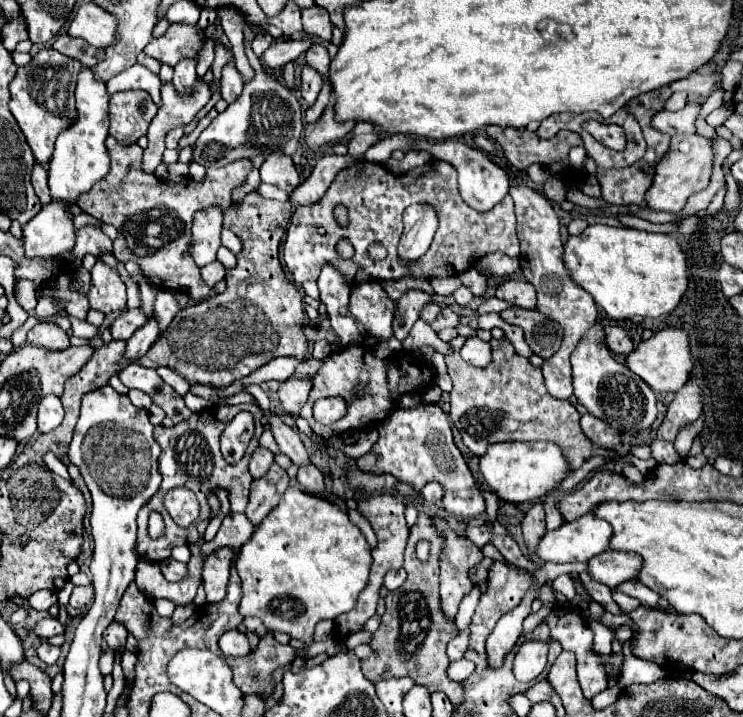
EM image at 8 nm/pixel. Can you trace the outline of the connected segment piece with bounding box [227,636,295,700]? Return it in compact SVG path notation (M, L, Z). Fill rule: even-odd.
M265 636L259 640L259 646L255 652L244 657L227 657L227 664L233 670L235 686L244 695L262 691L267 700L274 690L273 670L277 666L285 666L293 662L293 658L295 658L295 650L289 644L283 646L277 640L273 640L273 636Z

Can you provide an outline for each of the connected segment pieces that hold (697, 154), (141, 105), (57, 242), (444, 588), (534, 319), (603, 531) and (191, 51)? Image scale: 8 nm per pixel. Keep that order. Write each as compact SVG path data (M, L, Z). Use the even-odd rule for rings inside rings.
M697 132L685 136L673 136L671 148L667 156L663 156L663 160L657 164L653 186L647 192L649 208L663 212L679 212L691 194L705 190L713 174L713 148L715 142Z
M145 90L117 92L109 100L109 118L111 118L109 134L113 138L117 138L121 144L133 144L133 142L137 142L139 136L147 134L149 122L153 120L155 114L157 114L157 104L153 102L153 98L151 98L149 92L145 92Z
M51 202L41 208L41 212L31 220L31 224L25 224L23 228L23 244L25 244L25 256L27 258L49 258L63 254L65 250L71 250L75 242L75 230L73 220L67 216L63 204Z
M433 520L435 528L445 536L445 550L441 554L441 608L447 618L455 618L459 602L473 590L469 570L485 556L465 536L459 536L445 522Z
M511 308L511 310L503 310L501 318L509 324L523 328L525 340L531 344L531 350L545 360L551 358L561 346L563 328L555 320L543 316L537 310Z
M591 512L561 524L557 530L547 530L535 548L535 556L543 562L585 562L591 556L609 548L611 526L595 518Z
M171 24L169 30L163 36L153 38L143 52L159 62L175 66L181 58L195 58L203 40L205 36L199 26Z

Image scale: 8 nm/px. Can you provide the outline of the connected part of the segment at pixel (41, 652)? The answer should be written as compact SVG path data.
M43 642L39 648L37 648L37 656L45 662L45 664L55 664L61 656L61 646L53 646L49 642Z

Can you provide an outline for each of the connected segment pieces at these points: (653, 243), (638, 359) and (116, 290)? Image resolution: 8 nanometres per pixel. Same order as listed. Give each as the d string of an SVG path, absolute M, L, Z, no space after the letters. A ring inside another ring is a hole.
M593 224L583 234L569 236L563 244L563 264L571 280L589 292L611 320L669 314L679 304L689 280L685 254L671 236L605 224Z
M663 328L657 334L653 334L649 340L643 340L631 354L627 354L625 364L631 372L643 378L653 388L653 392L661 392L661 394L679 392L679 388L687 384L689 372L693 370L687 334L679 328Z
M101 260L91 270L91 290L87 294L93 310L101 310L103 314L111 314L127 308L125 284L121 282L117 270L105 266Z

